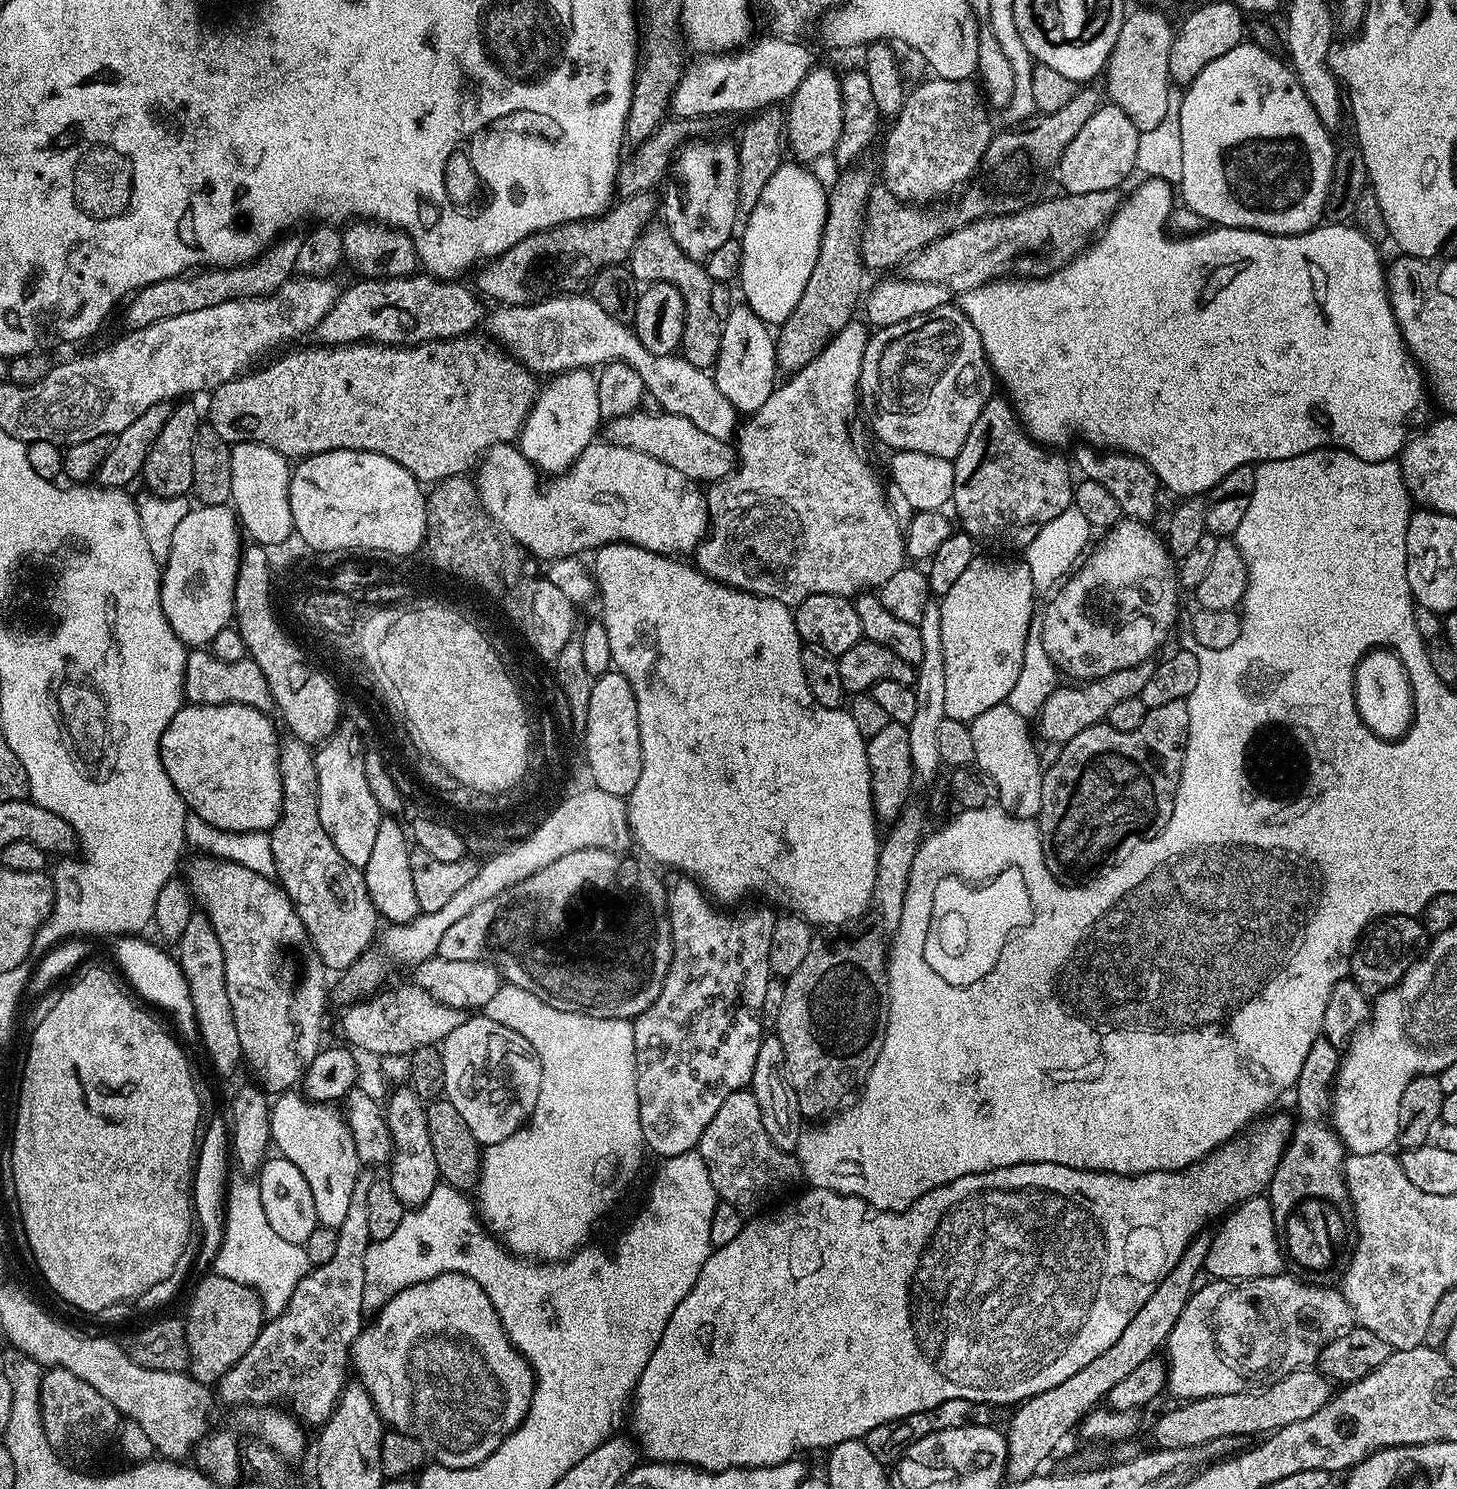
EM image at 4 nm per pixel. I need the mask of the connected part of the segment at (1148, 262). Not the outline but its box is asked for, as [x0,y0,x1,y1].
[958,178,1426,498]

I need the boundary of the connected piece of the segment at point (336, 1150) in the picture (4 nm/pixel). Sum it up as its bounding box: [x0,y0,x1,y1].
[270,1090,362,1229]

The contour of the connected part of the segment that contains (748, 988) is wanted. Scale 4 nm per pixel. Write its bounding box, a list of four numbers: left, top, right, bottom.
[632,878,776,1158]

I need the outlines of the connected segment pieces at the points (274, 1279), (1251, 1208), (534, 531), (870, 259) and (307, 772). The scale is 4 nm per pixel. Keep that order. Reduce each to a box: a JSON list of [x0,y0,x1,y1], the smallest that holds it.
[[214,1178,310,1317],[1203,1194,1286,1282],[474,442,708,562],[860,86,1101,269],[270,738,378,974]]

